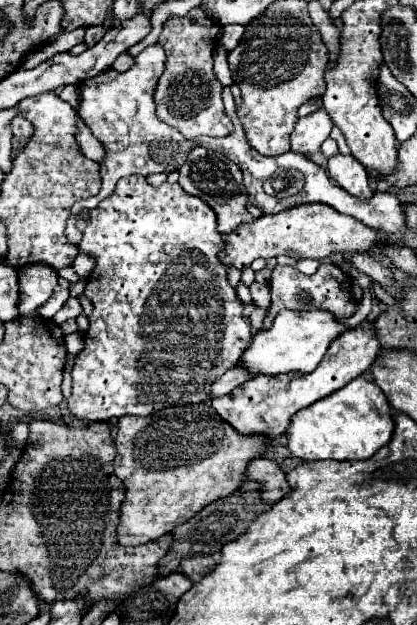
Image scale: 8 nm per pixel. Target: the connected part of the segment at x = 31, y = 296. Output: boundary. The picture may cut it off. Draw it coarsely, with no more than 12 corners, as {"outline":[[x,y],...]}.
{"outline":[[46,264],[18,270],[18,310],[34,316],[54,292]]}

